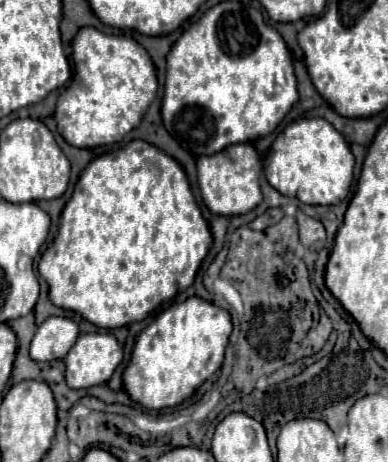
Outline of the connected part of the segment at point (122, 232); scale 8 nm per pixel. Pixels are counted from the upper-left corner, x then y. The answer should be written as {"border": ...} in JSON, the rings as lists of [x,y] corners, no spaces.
{"border":[[[134,139],[130,141],[126,147],[122,147],[118,153],[104,153],[100,157],[96,157],[94,161],[88,163],[88,167],[82,171],[78,183],[74,185],[74,193],[70,197],[70,201],[66,203],[62,215],[60,215],[60,229],[58,229],[58,235],[56,239],[52,241],[52,245],[42,253],[42,259],[38,263],[38,271],[40,275],[48,281],[50,285],[50,301],[56,305],[56,307],[62,307],[62,309],[70,309],[70,311],[76,311],[80,313],[84,319],[88,319],[90,323],[98,325],[98,327],[124,327],[124,325],[130,325],[134,321],[142,321],[148,313],[152,313],[156,307],[160,307],[164,301],[170,301],[174,299],[178,293],[186,291],[192,283],[194,283],[194,277],[196,277],[196,271],[200,269],[202,261],[206,259],[210,247],[212,247],[212,231],[206,223],[206,219],[202,217],[196,201],[194,201],[194,195],[190,191],[190,185],[188,185],[188,179],[186,179],[186,173],[184,169],[178,165],[178,161],[170,155],[166,155],[162,149],[158,149],[156,145],[152,143],[146,143],[142,139]]]}

